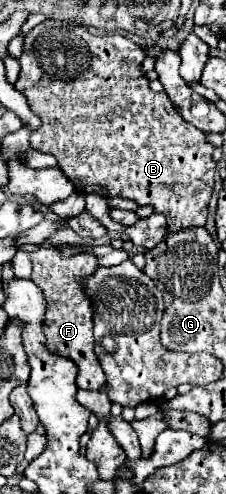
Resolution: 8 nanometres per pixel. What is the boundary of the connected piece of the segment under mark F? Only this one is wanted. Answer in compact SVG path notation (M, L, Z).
M55 246L39 248L31 252L33 262L33 274L31 280L43 290L43 296L47 300L47 312L43 320L43 334L45 334L45 348L53 354L71 358L77 368L77 386L85 390L101 390L105 386L105 372L101 370L101 364L95 354L95 338L93 338L93 308L91 300L81 288L79 280L85 280L89 272L97 270L97 256L91 252L79 252L77 256L61 256L61 252Z

